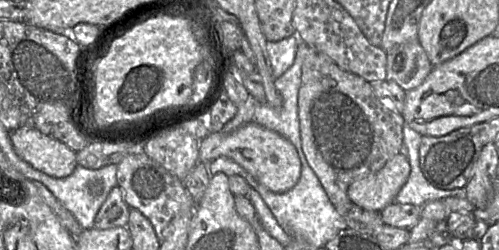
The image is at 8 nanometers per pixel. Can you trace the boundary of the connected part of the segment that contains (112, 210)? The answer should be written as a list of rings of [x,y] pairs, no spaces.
[[[115,186],[97,212],[94,219],[94,228],[126,227],[129,219],[129,209],[123,200],[123,191],[120,187]]]

